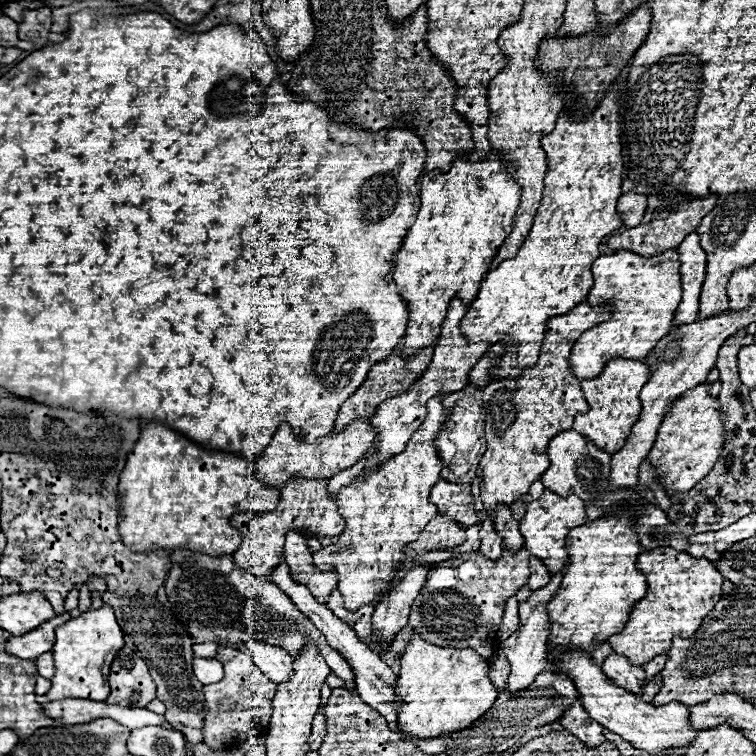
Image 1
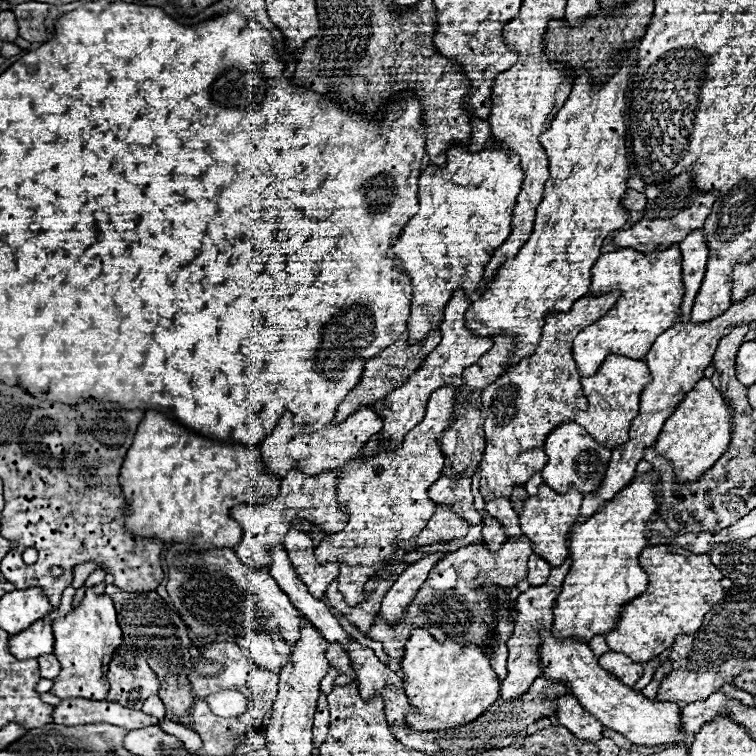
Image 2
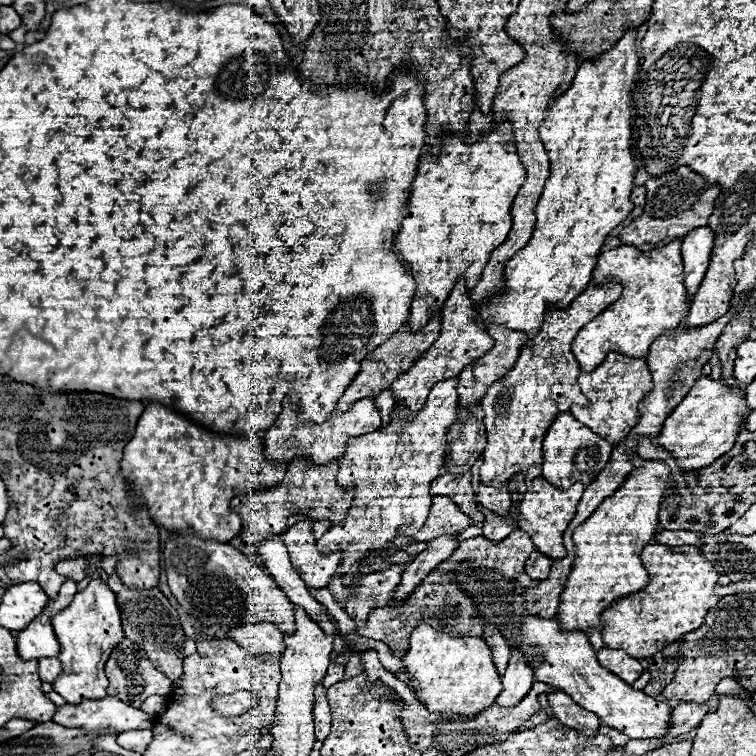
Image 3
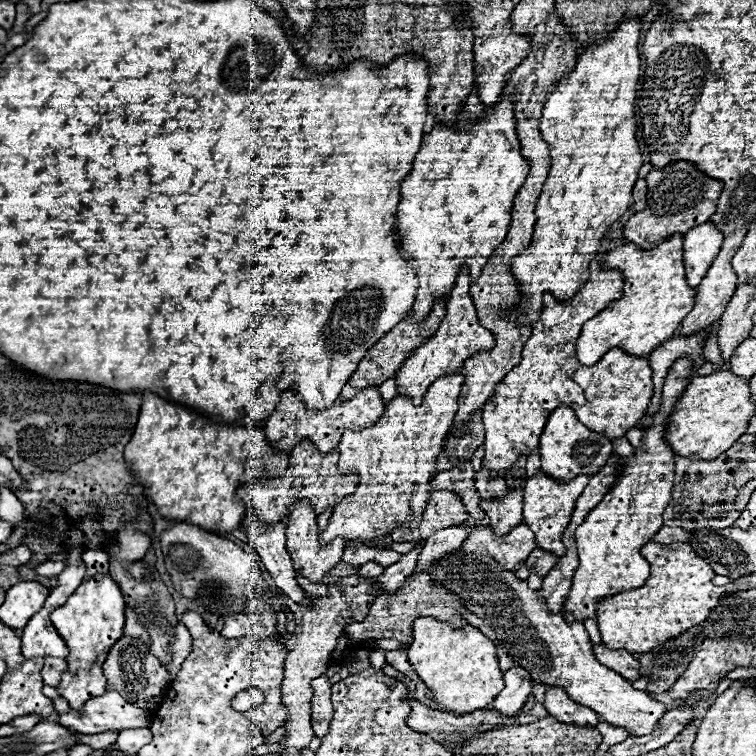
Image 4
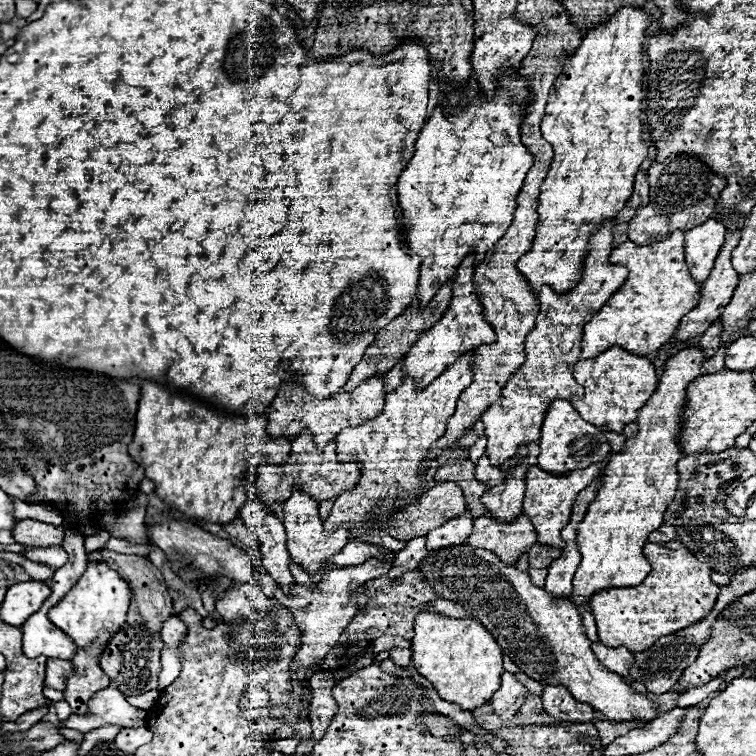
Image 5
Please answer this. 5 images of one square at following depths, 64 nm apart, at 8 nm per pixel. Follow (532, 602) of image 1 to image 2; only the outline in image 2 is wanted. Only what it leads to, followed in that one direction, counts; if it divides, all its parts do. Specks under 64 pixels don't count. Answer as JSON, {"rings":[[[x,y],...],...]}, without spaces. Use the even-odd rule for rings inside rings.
{"rings":[[[568,558],[558,568],[552,568],[552,574],[550,574],[546,584],[532,586],[528,592],[520,594],[520,598],[516,602],[520,614],[516,618],[514,634],[506,642],[506,646],[508,646],[508,676],[504,678],[502,686],[500,686],[500,696],[506,698],[506,700],[514,700],[514,698],[522,696],[524,692],[528,692],[532,682],[540,676],[540,654],[538,654],[538,650],[540,650],[540,630],[552,626],[552,606],[556,602],[556,596],[560,594],[562,580],[566,578],[566,574],[570,570],[570,564],[572,564],[572,558]]]}

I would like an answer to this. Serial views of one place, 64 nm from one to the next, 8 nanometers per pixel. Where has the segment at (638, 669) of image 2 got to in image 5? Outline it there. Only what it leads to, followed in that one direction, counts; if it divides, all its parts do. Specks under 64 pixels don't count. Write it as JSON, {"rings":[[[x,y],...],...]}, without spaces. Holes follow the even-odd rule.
{"rings":[[[594,642],[592,650],[594,650],[594,654],[598,656],[598,660],[608,670],[612,670],[612,672],[616,672],[620,676],[626,676],[628,670],[630,670],[630,666],[634,664],[634,654],[628,648],[624,648],[624,646],[620,646],[620,648],[608,648],[608,646],[600,644],[600,642]]]}

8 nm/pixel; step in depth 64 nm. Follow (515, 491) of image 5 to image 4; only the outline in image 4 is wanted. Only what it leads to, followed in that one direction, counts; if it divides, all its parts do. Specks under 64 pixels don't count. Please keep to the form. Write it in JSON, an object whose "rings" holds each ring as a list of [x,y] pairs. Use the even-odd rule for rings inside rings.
{"rings":[[[522,488],[508,490],[502,500],[482,500],[480,508],[486,512],[494,532],[508,532],[508,528],[522,522]]]}

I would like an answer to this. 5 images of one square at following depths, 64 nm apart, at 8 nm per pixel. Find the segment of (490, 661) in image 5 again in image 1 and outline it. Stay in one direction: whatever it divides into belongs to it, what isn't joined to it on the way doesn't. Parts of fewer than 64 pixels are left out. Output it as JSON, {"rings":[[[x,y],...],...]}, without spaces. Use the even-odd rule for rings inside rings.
{"rings":[[[414,636],[406,652],[402,654],[400,674],[398,674],[398,684],[396,684],[396,702],[402,704],[398,708],[398,726],[402,734],[410,738],[430,740],[436,736],[450,736],[456,730],[470,728],[486,710],[492,708],[492,704],[498,698],[498,690],[490,682],[488,674],[490,674],[488,662],[476,656],[474,650],[440,648],[440,646],[424,642],[420,636]]]}

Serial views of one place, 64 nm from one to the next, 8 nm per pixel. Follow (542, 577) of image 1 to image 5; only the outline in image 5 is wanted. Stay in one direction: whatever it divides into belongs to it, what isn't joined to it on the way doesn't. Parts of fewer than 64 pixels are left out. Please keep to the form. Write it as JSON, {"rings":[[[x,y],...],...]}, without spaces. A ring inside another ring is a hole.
{"rings":[[[534,544],[528,550],[530,568],[548,568],[556,558],[560,558],[558,548],[550,548],[550,546],[544,546],[544,544]]]}

